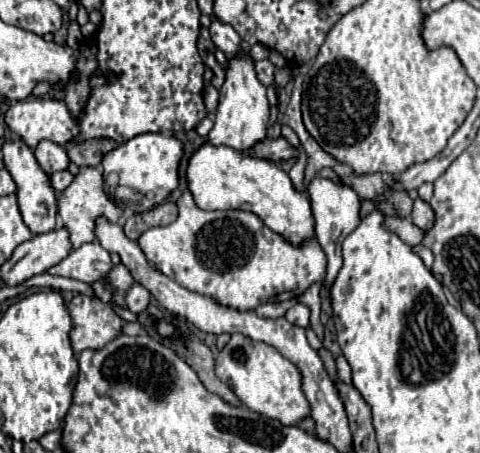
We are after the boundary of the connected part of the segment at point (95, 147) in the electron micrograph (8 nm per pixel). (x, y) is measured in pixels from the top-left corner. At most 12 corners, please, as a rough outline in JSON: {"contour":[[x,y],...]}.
{"contour":[[113,139],[67,143],[79,167],[97,167],[117,147]]}

